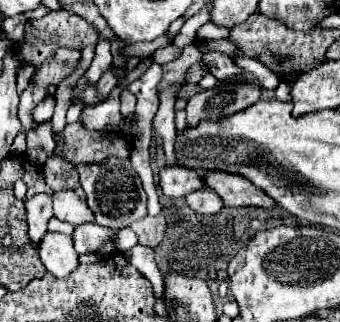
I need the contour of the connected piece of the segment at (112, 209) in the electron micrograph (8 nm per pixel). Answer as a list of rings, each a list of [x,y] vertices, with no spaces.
[[[109,158],[103,164],[91,164],[91,166],[75,166],[79,174],[79,182],[87,194],[87,206],[95,214],[95,222],[113,230],[131,226],[135,220],[145,216],[147,206],[147,194],[141,186],[141,180],[131,166],[131,160],[125,158]]]

